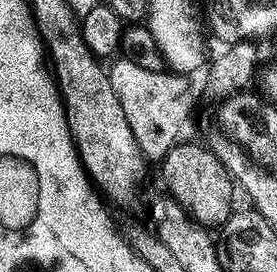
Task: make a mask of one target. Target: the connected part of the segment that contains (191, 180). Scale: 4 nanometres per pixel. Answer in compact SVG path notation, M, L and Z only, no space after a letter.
M177 142L160 161L162 177L167 185L167 192L194 220L202 226L216 229L225 224L234 212L232 203L236 185L218 157L207 146L200 145Z

